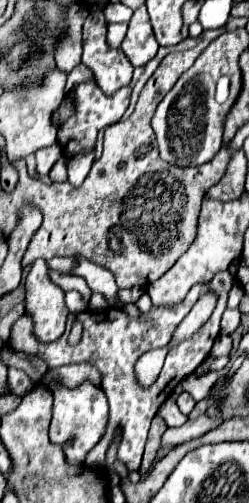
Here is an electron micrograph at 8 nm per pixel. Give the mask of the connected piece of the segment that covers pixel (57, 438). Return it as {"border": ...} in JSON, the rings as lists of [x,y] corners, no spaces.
{"border":[[[48,370],[42,380],[54,394],[54,416],[50,424],[50,440],[62,448],[64,458],[68,466],[82,466],[86,460],[88,450],[100,442],[104,436],[106,424],[108,424],[108,400],[100,388],[96,388],[90,380],[84,380],[76,388],[64,386],[64,382],[54,374],[54,370]]]}

